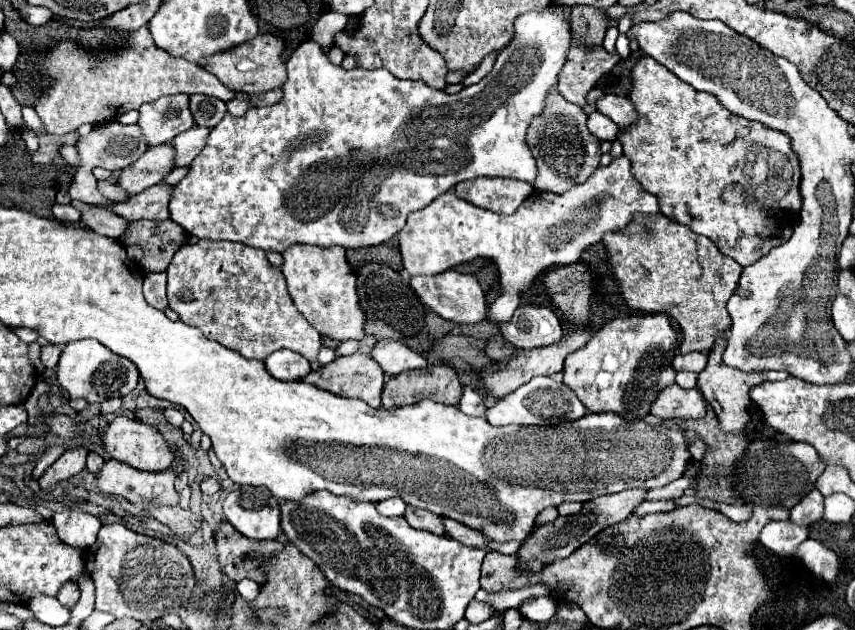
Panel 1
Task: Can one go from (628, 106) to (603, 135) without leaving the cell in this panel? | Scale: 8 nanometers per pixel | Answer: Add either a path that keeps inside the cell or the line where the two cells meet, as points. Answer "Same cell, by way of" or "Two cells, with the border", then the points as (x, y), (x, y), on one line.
Two cells, with the border (594, 108), (612, 119), (621, 130)

